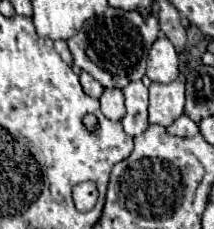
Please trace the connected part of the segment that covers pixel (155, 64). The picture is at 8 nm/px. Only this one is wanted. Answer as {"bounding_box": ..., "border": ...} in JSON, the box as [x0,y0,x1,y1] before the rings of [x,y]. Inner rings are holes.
{"bounding_box":[146,36,178,84],"border":[[[160,36],[148,54],[148,70],[146,76],[152,82],[160,82],[160,84],[170,84],[178,78],[178,54],[172,46],[172,42],[166,36]]]}

